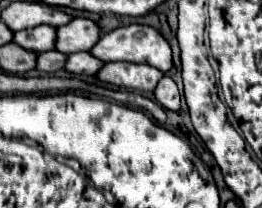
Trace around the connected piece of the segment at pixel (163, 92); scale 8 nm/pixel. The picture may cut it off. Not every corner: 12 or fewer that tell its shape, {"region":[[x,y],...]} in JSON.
{"region":[[170,77],[154,89],[156,101],[170,111],[180,109],[180,93]]}

